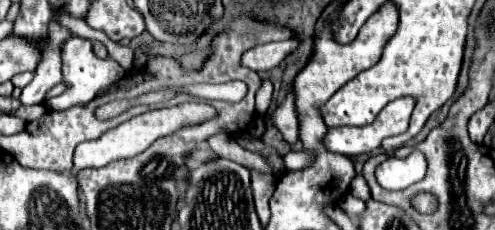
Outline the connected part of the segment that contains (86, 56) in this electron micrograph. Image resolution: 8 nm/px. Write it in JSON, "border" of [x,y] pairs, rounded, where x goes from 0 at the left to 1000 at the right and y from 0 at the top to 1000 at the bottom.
{"border":[[[141,152],[121,196],[121,230],[125,230],[125,326],[129,326],[125,361],[133,370],[133,387],[129,387],[125,413],[101,430],[101,474],[105,483],[129,483],[129,474],[141,474],[145,457],[178,448],[178,430],[186,430],[202,396],[214,396],[226,361],[238,361],[255,317],[226,248],[198,257],[186,230],[186,187],[178,170],[170,170],[170,161]]]}

